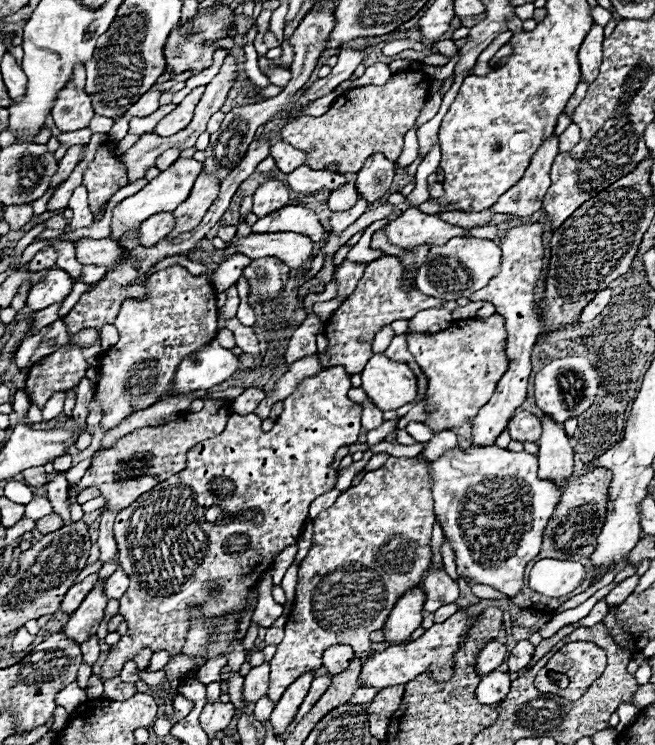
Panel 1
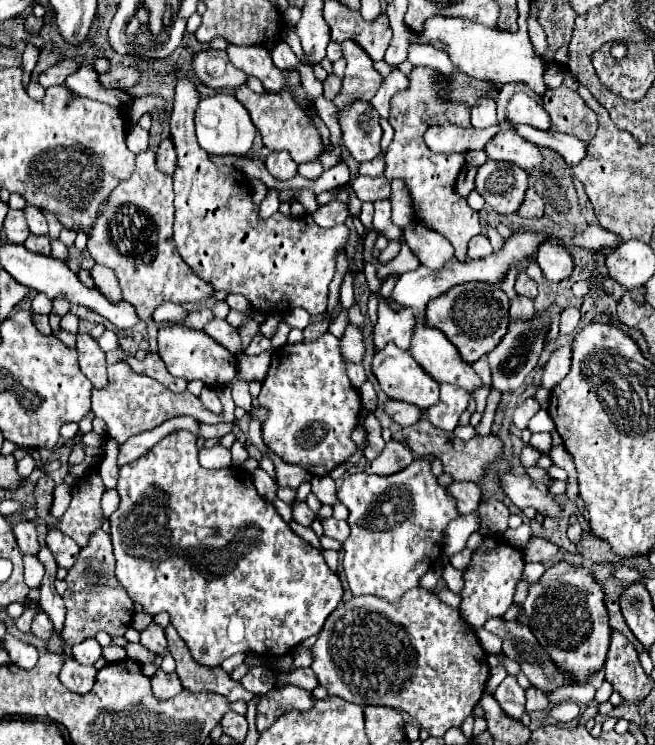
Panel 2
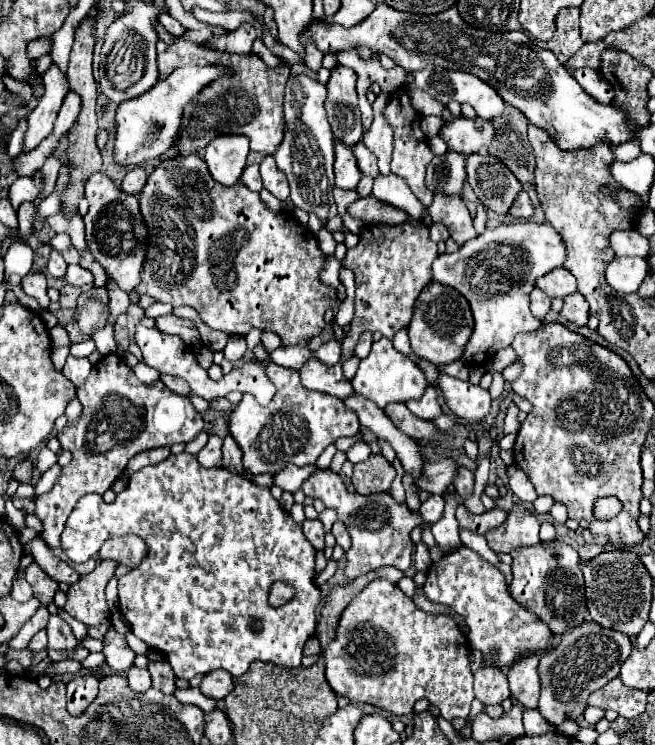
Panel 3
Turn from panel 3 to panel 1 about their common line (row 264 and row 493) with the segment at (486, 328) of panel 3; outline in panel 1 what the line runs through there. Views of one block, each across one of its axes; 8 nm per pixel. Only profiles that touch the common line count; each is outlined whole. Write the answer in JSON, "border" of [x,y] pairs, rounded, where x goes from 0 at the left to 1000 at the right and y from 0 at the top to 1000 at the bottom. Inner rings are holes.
{"border":[[[696,599],[663,620],[644,607],[635,615],[653,623],[663,690],[693,738],[699,773],[763,792],[776,803],[788,800],[797,789],[803,757],[824,741],[831,709],[858,666],[858,655],[818,639],[818,612],[806,607],[779,607],[760,599],[702,604]]]}

